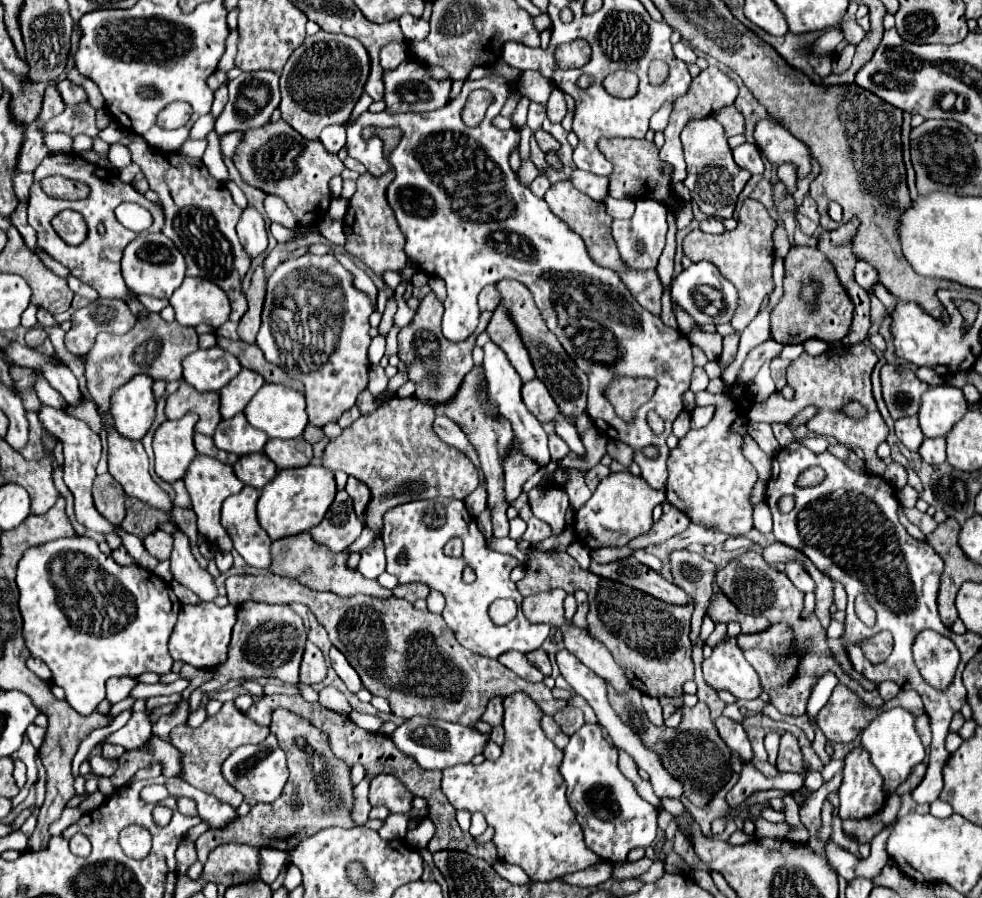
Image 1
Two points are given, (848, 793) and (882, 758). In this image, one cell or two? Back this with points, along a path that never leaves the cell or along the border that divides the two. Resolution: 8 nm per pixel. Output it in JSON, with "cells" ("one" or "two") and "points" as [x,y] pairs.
{"cells":"two","points":[[861,745],[869,751],[871,762],[875,765],[875,768],[879,770],[881,776],[883,776],[884,785],[887,789],[888,795]]}

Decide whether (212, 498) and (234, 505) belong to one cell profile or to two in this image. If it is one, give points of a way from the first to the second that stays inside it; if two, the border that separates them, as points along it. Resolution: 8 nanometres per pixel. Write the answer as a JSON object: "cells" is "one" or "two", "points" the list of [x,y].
{"cells":"two","points":[[234,549],[231,537],[221,526],[220,513],[223,502],[229,496],[239,494],[245,486]]}

